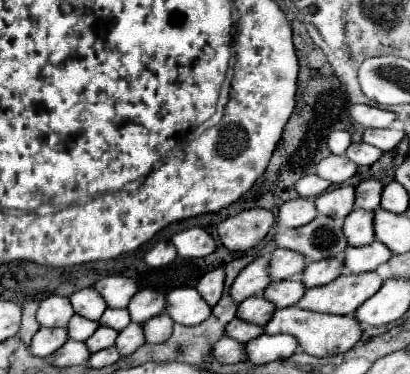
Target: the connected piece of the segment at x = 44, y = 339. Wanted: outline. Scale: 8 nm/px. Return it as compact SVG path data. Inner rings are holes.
M41 327L31 341L31 353L37 357L49 357L53 355L63 343L67 341L67 331L65 329L45 329Z

